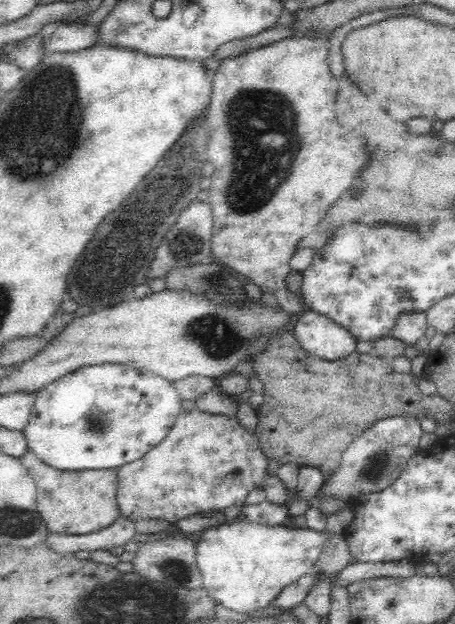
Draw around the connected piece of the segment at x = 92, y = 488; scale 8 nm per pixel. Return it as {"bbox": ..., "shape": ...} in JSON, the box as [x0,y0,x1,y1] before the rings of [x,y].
{"bbox":[19,450,120,534],"shape":[[[30,450],[19,459],[35,481],[36,504],[51,533],[90,534],[108,528],[120,518],[120,509],[116,500],[119,488],[116,469],[61,471],[45,464]]]}

